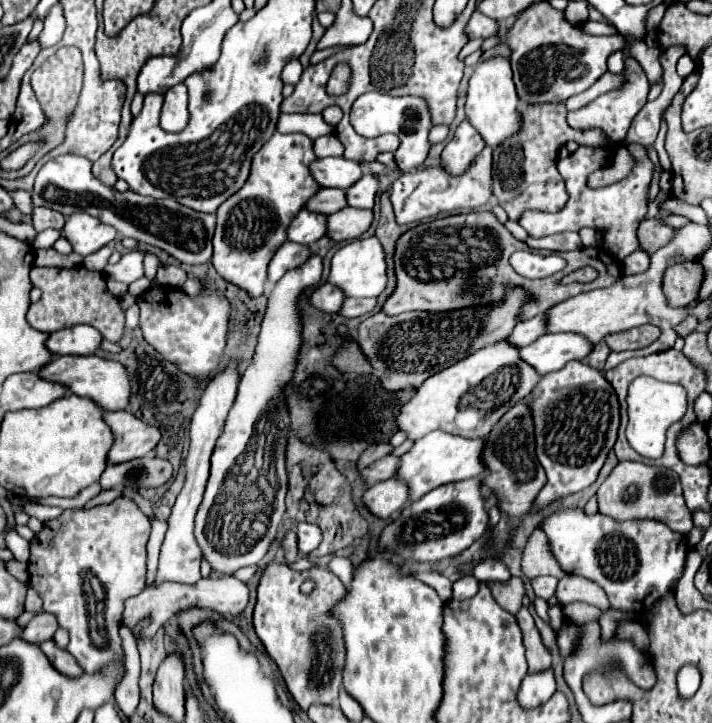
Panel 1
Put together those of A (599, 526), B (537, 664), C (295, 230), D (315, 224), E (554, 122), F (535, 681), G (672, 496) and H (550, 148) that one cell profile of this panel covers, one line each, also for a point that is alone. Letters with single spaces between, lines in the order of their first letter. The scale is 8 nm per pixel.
A
B
C D
E H
F
G

